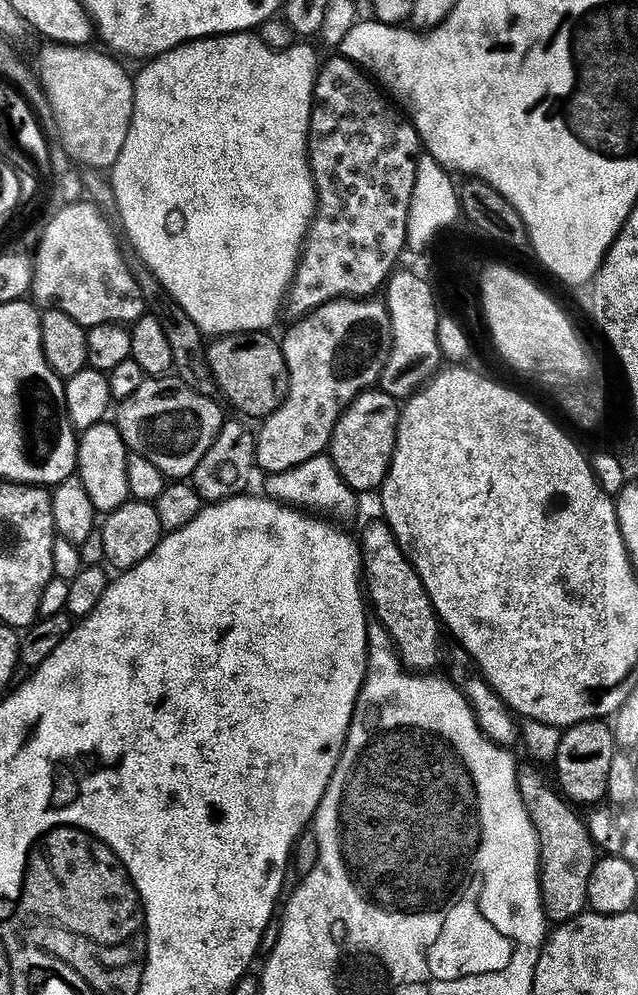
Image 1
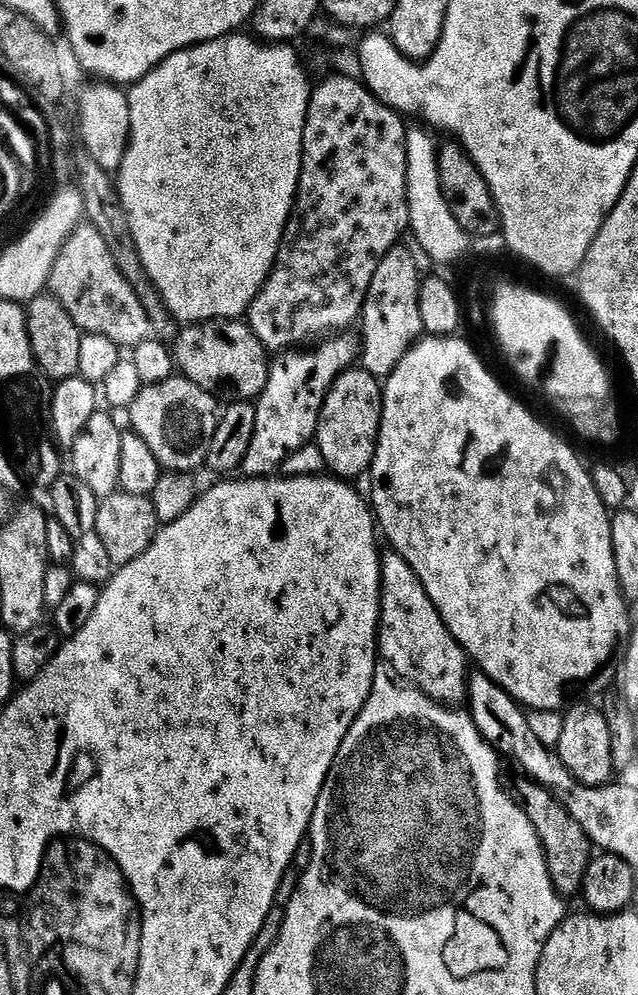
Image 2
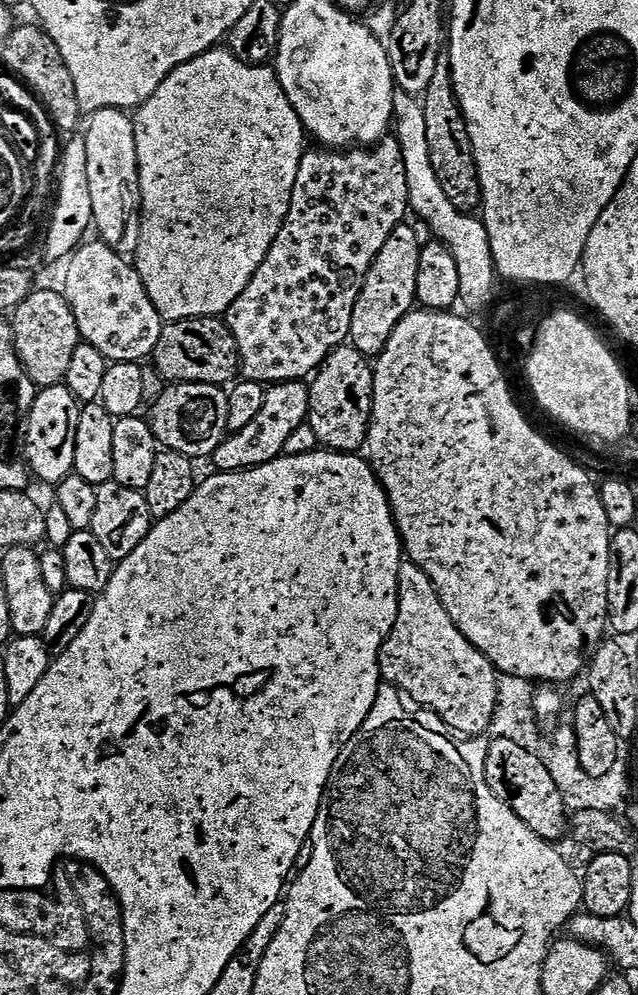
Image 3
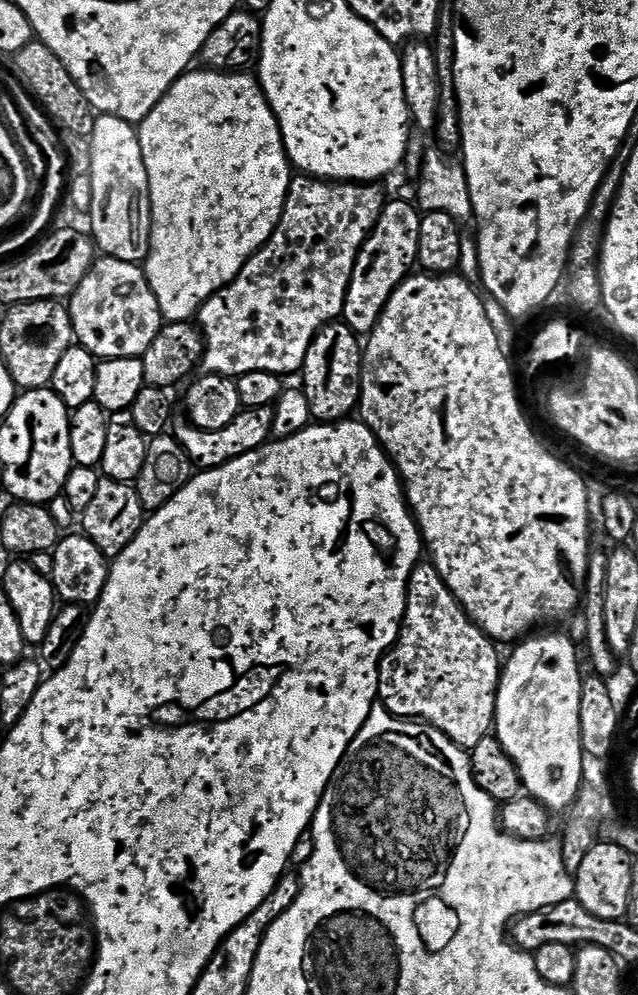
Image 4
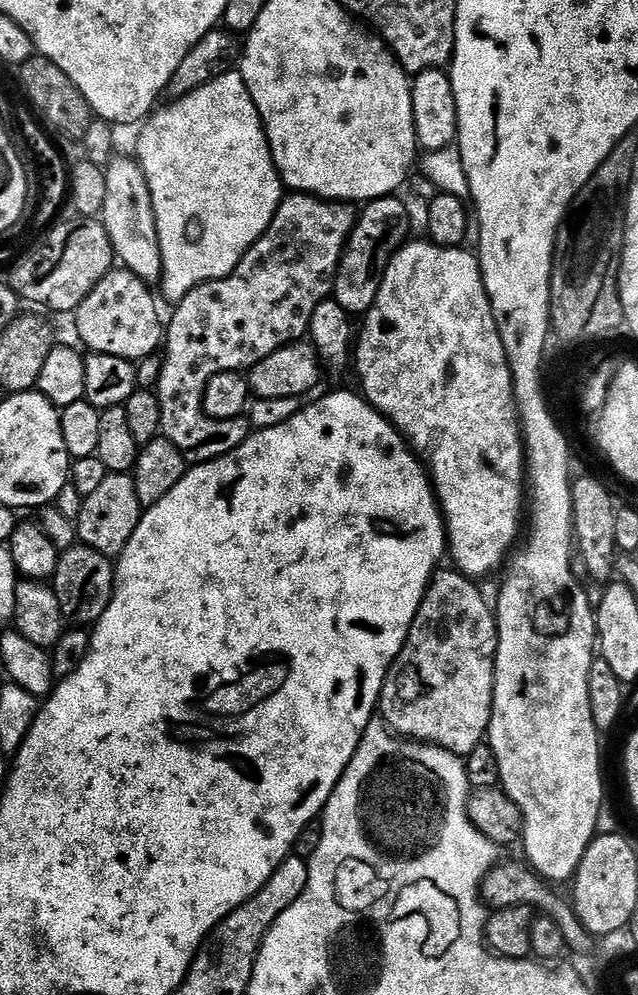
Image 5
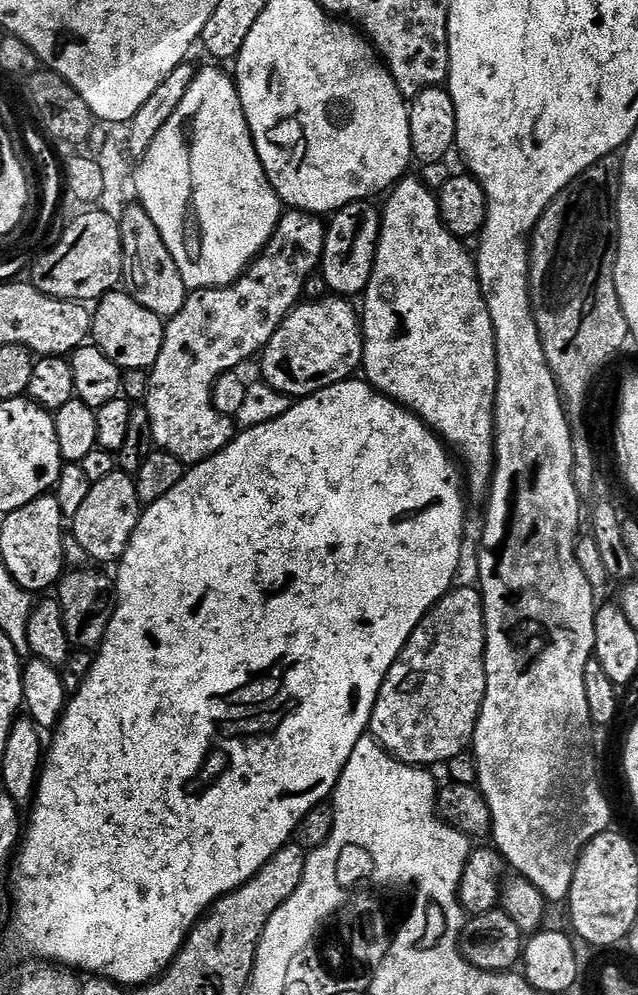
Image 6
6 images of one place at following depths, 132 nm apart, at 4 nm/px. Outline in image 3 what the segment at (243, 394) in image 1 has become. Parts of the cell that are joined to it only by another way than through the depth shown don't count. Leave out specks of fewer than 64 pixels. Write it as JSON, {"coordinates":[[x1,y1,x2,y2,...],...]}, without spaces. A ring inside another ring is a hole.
{"coordinates":[[210,316,165,323,150,360,165,382,221,386,231,385,237,379,241,362,236,339,227,323]]}

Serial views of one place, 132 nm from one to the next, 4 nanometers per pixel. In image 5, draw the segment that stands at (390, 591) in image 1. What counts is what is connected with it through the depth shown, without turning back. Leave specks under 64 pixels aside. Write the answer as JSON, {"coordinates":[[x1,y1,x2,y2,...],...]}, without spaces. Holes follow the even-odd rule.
{"coordinates":[[437,570,432,573,432,578,428,581,428,588,424,591,418,614,414,618,412,628,408,631,408,641,405,642,404,649,388,670,388,677,384,680,384,688,380,691,380,703,378,705,379,715,381,717,384,715,382,717,383,723,393,733,413,742,434,744,437,748,444,748,447,752,453,752,461,758,467,758,473,750,485,743,488,735,488,723,492,717,492,687,494,686,494,674,496,673,496,617,494,608,489,601,488,604,484,601,483,594,472,584,475,583,463,572]]}

